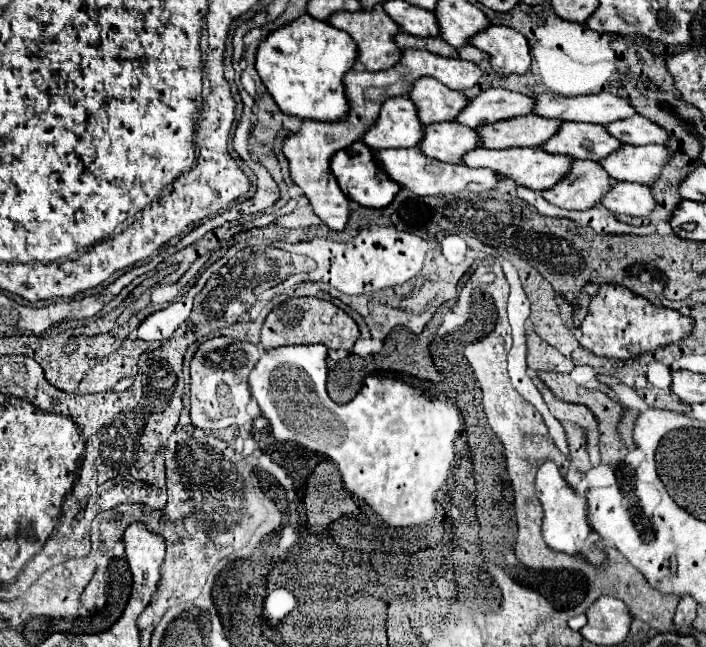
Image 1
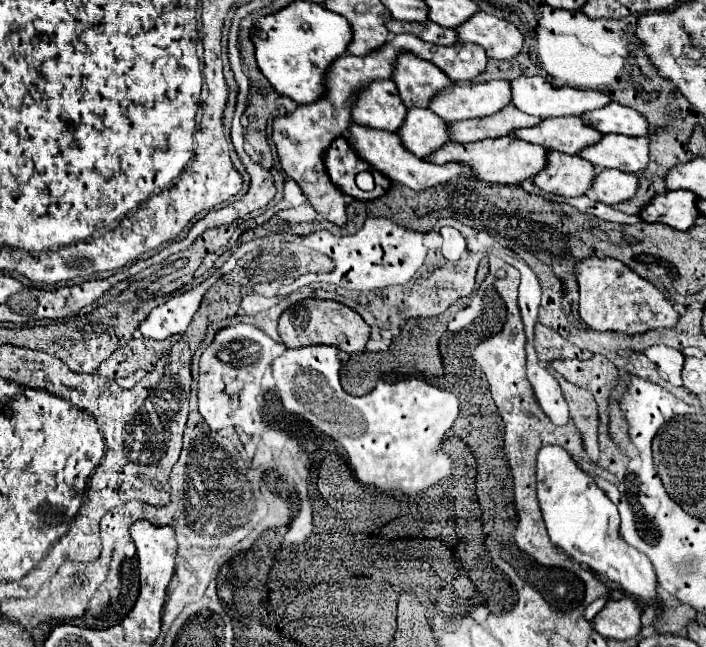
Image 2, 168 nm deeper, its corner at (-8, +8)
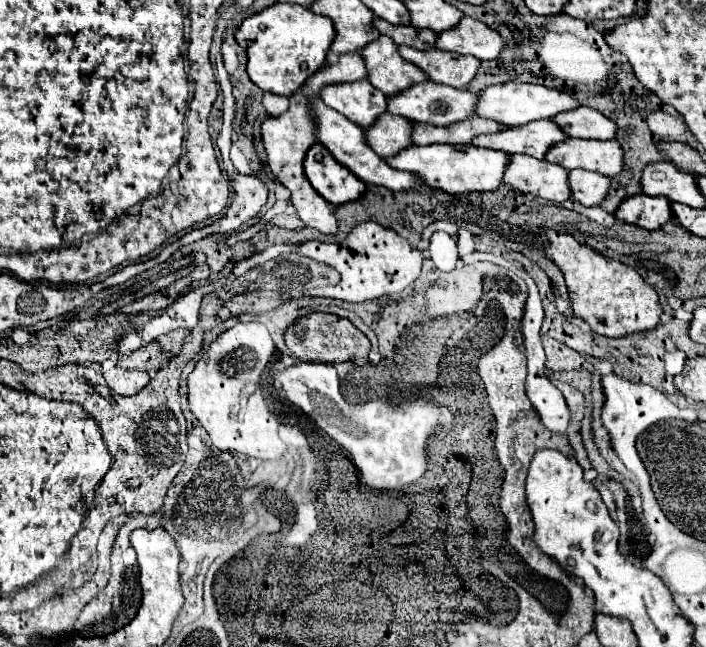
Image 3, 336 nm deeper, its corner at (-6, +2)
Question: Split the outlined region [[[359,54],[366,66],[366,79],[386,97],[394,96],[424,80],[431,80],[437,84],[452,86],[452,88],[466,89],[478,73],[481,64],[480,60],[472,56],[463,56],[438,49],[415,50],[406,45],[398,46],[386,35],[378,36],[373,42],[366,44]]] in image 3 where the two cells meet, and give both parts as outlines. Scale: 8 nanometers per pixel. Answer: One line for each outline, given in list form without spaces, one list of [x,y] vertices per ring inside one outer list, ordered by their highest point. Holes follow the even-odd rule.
[[[386,35],[378,36],[373,42],[366,44],[359,54],[366,66],[366,79],[386,97],[429,80],[417,66],[403,60],[399,46]]]
[[[400,45],[399,54],[403,60],[417,66],[432,82],[466,89],[478,73],[480,60],[472,56],[463,56],[452,52],[433,50],[415,50],[410,46]]]

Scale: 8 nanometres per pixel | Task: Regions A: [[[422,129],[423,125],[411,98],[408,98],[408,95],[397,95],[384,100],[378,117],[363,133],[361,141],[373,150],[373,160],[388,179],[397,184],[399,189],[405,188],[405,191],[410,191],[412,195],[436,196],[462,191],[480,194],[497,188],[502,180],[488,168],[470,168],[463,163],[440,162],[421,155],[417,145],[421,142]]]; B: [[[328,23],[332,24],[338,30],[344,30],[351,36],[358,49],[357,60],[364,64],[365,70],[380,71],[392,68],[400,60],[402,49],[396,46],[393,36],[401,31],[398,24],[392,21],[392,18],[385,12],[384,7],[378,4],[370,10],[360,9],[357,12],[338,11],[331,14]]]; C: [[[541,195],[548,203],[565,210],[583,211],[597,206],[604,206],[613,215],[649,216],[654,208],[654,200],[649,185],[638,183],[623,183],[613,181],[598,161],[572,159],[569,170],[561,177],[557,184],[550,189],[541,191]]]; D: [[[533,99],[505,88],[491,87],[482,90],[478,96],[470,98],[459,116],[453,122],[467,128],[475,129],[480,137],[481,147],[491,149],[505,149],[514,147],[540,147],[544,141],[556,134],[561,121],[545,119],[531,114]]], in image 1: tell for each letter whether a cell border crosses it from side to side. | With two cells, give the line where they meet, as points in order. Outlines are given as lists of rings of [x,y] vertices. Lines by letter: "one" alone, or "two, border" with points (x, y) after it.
A: two, border (416, 147), (387, 147), (377, 148), (373, 151)
B: one
C: two, border (612, 180), (608, 189), (599, 198), (599, 205)
D: two, border (530, 114), (499, 119), (491, 123), (479, 125), (475, 129)

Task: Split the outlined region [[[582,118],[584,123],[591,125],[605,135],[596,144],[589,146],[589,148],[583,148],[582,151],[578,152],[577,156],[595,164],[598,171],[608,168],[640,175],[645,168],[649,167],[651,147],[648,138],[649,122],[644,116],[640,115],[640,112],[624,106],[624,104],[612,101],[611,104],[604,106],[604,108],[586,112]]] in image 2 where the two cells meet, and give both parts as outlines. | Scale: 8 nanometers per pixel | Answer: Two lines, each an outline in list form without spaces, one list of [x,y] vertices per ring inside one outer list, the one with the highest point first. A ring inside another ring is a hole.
[[[613,102],[604,108],[586,112],[583,122],[596,128],[602,134],[616,134],[630,137],[648,136],[649,122],[640,112]]]
[[[607,134],[596,144],[583,148],[577,156],[595,164],[598,171],[608,168],[640,175],[649,167],[650,147],[648,136]]]

